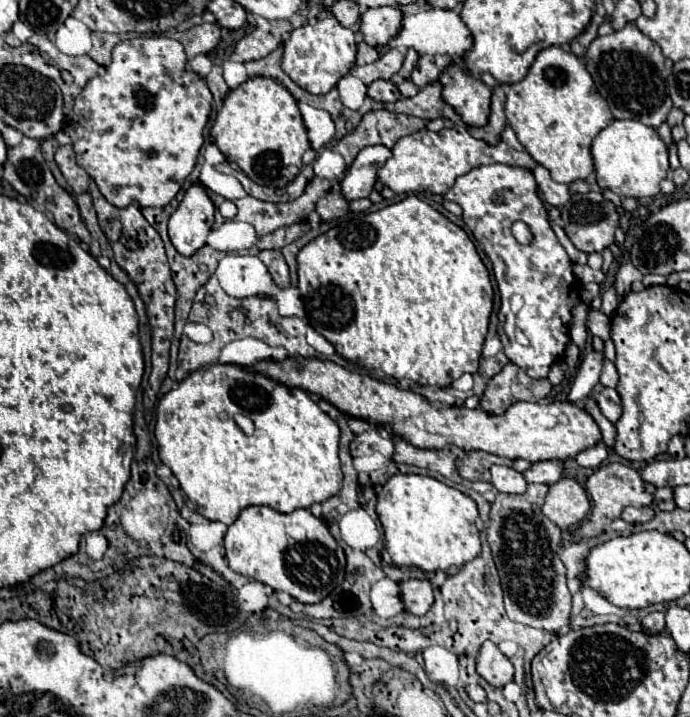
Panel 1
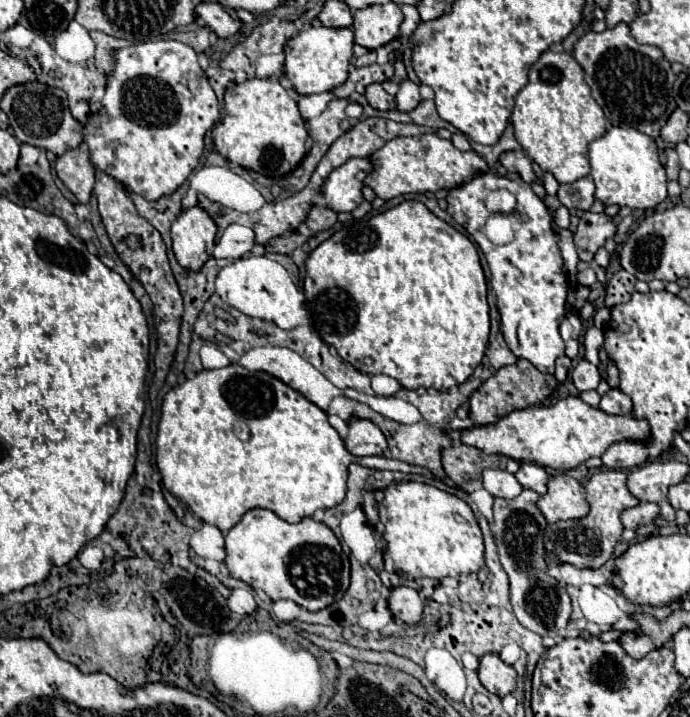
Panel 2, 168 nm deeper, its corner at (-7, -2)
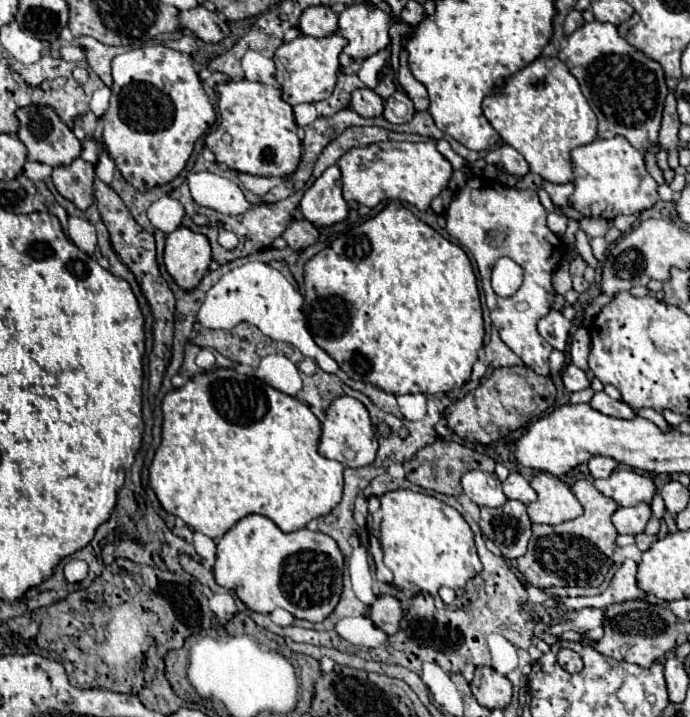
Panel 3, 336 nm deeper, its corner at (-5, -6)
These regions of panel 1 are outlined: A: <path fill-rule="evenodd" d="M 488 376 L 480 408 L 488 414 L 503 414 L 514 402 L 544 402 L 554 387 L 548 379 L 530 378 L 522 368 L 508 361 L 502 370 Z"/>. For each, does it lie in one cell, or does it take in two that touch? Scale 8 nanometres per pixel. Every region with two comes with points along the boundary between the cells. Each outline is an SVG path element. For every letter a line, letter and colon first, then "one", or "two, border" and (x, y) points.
A: one

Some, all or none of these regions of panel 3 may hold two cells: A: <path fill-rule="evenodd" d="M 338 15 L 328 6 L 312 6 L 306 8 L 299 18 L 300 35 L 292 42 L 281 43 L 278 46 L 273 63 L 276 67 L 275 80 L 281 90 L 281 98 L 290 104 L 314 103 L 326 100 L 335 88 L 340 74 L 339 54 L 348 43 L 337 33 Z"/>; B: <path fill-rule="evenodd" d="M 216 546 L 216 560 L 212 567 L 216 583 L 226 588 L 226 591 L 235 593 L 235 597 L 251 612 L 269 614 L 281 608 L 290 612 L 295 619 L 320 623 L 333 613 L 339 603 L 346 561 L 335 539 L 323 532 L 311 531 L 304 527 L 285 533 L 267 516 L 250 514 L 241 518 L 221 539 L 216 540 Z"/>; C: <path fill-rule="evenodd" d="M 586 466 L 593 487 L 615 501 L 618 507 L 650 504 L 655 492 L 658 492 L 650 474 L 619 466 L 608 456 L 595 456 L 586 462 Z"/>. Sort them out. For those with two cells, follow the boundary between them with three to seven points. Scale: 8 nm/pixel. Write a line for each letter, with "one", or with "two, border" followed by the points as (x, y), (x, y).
A: two, border (336, 33), (333, 32), (323, 37), (300, 35)
B: one
C: two, border (618, 465), (606, 478), (592, 479)

